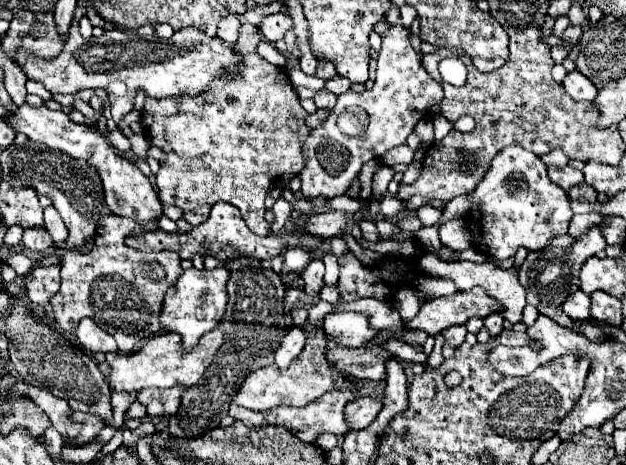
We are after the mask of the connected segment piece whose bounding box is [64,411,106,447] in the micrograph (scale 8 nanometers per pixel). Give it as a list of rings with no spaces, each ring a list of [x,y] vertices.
[[[70,411],[72,421],[80,421],[80,437],[76,437],[76,441],[64,441],[66,447],[78,447],[84,443],[90,443],[96,439],[96,435],[104,429],[104,421],[100,421],[100,417],[92,415],[92,413],[84,413],[84,411]]]

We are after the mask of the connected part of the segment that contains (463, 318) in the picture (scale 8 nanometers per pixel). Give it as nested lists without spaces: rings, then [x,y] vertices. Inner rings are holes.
[[[474,287],[472,291],[458,291],[450,297],[424,301],[418,315],[410,321],[404,321],[404,327],[436,335],[452,325],[464,325],[470,317],[484,319],[494,311],[502,311],[500,303],[492,299],[484,289]]]

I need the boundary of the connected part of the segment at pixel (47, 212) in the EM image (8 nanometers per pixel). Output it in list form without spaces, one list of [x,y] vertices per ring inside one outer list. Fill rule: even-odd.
[[[54,207],[44,209],[44,223],[46,223],[44,227],[50,233],[54,243],[64,243],[68,239],[68,227],[64,225],[62,217],[58,215],[58,211]]]

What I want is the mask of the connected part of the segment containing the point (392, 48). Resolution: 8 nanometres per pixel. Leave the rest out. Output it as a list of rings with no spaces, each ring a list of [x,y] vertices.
[[[398,21],[382,37],[374,83],[368,83],[368,89],[360,93],[346,91],[338,95],[338,103],[330,111],[330,117],[320,127],[312,129],[304,141],[302,153],[306,165],[300,173],[302,195],[306,199],[344,195],[364,163],[382,157],[392,147],[404,145],[414,125],[428,115],[434,103],[440,101],[442,85],[426,73],[420,55],[416,55],[410,45],[408,31]]]

